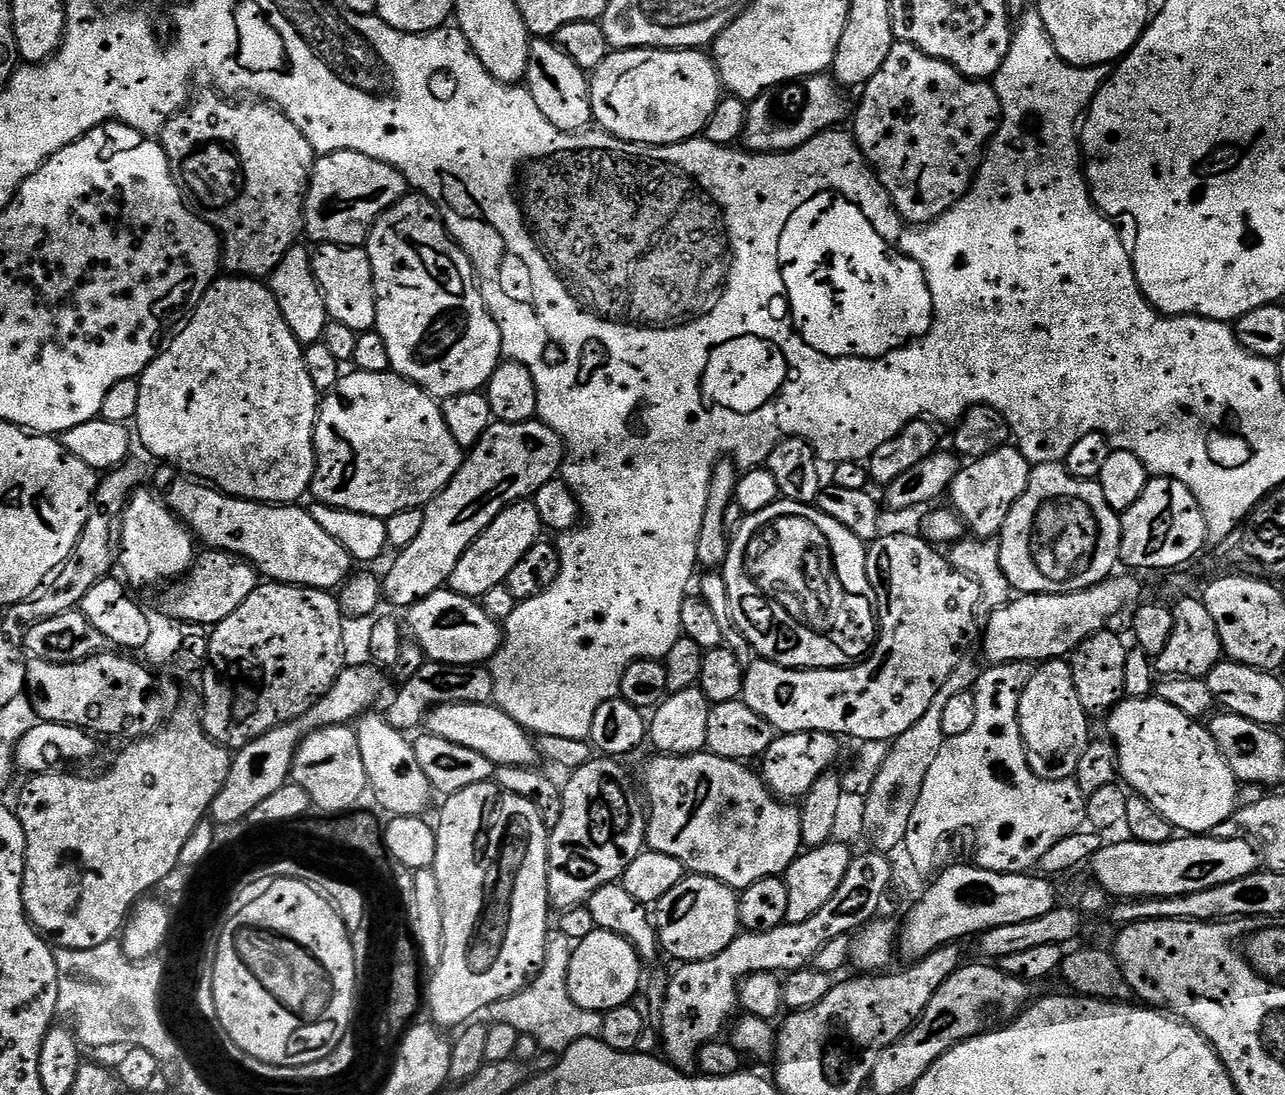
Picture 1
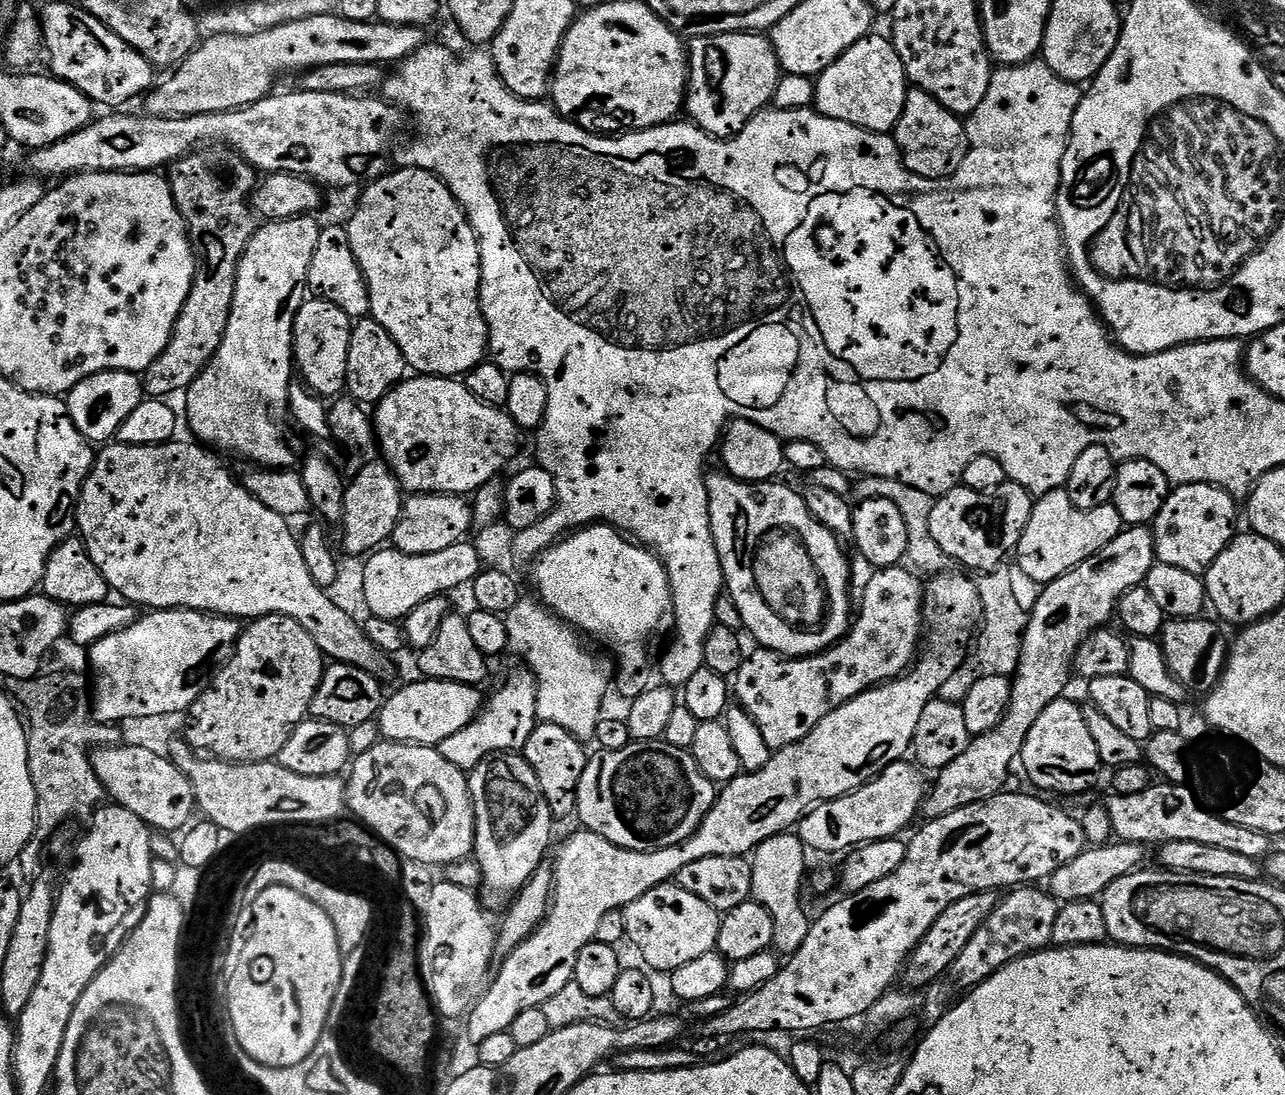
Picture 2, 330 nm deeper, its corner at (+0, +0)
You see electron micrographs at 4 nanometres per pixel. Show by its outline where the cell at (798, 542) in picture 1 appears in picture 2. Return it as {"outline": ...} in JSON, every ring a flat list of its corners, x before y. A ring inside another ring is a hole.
{"outline":[[723,471,709,475,706,479,708,491,708,509,710,510,710,526,714,534,716,549,722,562,724,571,724,583,727,595,734,602,734,606,740,615,740,623,757,641,759,647,769,648,771,652,778,652,781,656,812,656,816,652,824,652,831,648,839,640,844,639,850,631,850,625,854,619,854,600,848,597,848,556,844,553,841,537,835,536,822,522,818,522,810,514,803,495,799,491,787,488,781,482,769,482,766,484,747,484,745,480,736,480]]}

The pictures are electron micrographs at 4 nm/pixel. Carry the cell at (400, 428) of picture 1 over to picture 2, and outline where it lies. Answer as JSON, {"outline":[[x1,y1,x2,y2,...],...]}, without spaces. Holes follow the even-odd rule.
{"outline":[[419,374,413,375,411,378,405,378,395,388,391,388,386,394,386,398,382,398,374,408,375,438,378,441,379,451,382,453,388,467,391,468,392,473,395,474,401,489,408,494,467,497,469,494,477,492,482,486,486,486,492,480,497,479,501,475,500,471,515,458,516,451,520,448,520,436,522,436,521,429,517,428,516,423,508,417,507,411,504,408,495,408,478,398,474,398,474,394,470,394,468,387,459,379,447,376,422,376]]}

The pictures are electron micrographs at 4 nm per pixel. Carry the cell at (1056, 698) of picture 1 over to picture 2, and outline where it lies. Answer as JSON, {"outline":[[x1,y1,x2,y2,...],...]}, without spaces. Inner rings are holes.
{"outline":[[1061,698,1050,702,1042,714,1038,714,1038,722,1030,726,1030,734,1026,734,1026,742,1020,751,1019,763,1024,764,1024,772,1044,792,1084,792,1096,784,1096,779,1102,773,1102,765,1098,758,1098,746,1094,746,1094,737,1086,727,1084,708,1076,705,1069,698]]}

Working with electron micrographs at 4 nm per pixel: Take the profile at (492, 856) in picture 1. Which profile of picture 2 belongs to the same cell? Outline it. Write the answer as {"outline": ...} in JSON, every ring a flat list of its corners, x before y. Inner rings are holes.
{"outline":[[501,752,487,758,468,776,468,792,472,795,472,813,476,819,476,846,474,859,480,868,482,903,485,909,503,909,510,898,524,887,532,875,545,863,544,855,552,844,552,811,542,798,542,786,534,778,534,770,524,761,523,755]]}

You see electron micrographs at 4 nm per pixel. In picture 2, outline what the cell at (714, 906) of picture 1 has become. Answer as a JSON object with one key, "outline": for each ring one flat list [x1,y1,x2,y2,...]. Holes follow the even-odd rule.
{"outline":[[675,882,659,884,654,890,642,894,642,898,630,902,622,911,626,918,627,943,632,943,640,951,641,958,645,960,643,963,653,973,671,974,675,968,686,966,686,962,694,962,694,958,702,958,702,954,715,949,721,913,715,912,710,905,702,902,702,898,690,894,690,890,682,890]]}

